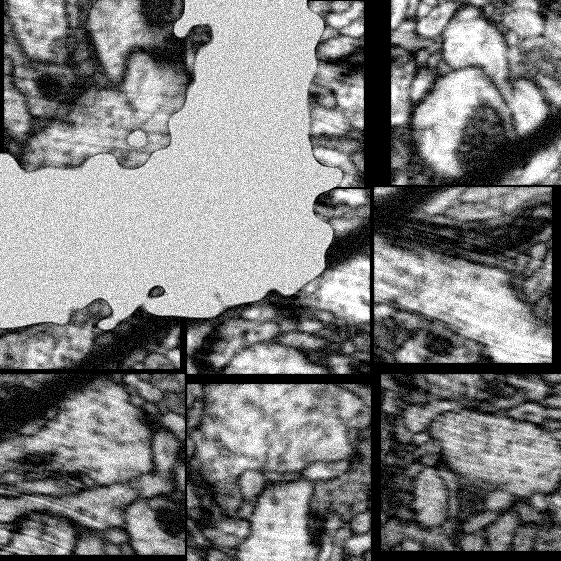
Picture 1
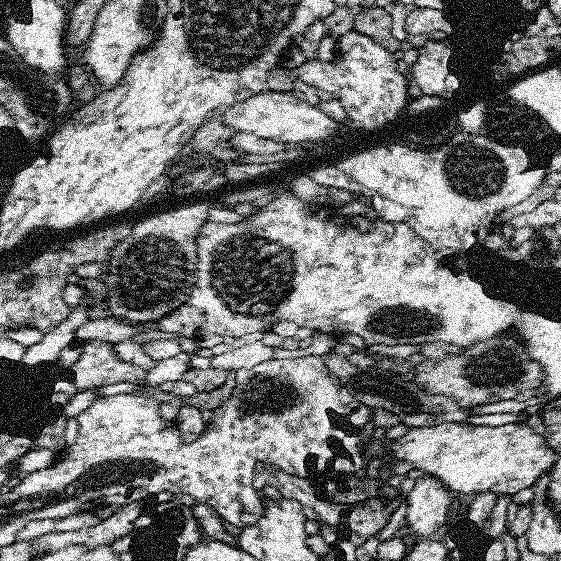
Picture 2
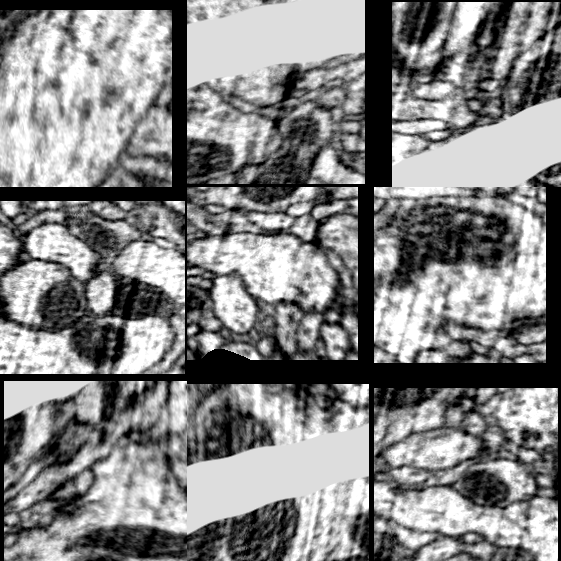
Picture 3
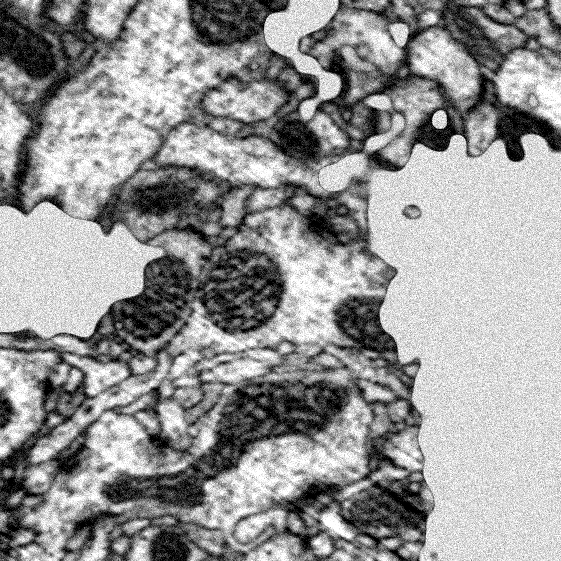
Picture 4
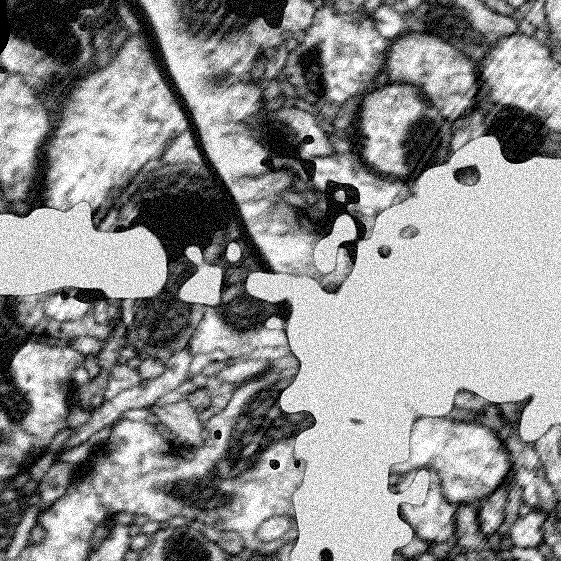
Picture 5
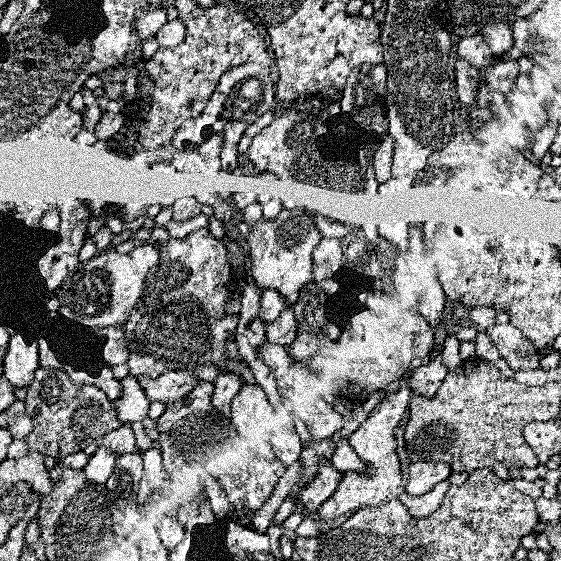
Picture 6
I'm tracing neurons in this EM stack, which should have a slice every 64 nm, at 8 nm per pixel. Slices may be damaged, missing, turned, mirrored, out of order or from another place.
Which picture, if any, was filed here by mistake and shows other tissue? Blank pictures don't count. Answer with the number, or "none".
6

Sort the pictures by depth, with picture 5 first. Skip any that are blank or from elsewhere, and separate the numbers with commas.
5, 4, 3, 2, 1

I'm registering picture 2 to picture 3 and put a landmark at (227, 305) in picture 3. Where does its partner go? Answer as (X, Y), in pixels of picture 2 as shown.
(422, 504)

